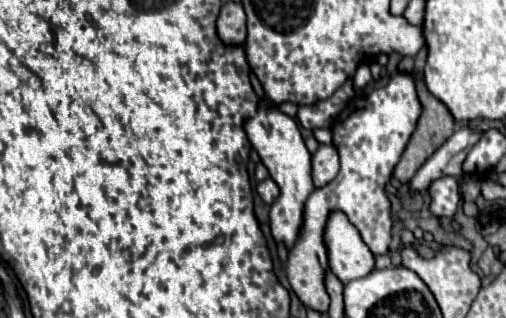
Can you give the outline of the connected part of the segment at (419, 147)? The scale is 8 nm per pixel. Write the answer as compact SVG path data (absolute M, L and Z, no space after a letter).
M422 49L418 55L416 55L416 65L414 65L414 79L416 79L416 91L418 91L418 99L422 103L422 115L418 119L418 125L416 125L416 131L412 133L412 139L408 141L408 147L404 149L398 165L394 167L392 171L392 177L402 181L402 183L408 183L412 179L412 175L420 169L420 165L454 133L454 119L450 115L450 111L446 109L446 105L442 101L438 101L434 95L430 95L430 91L426 89L424 85L424 77L422 77L422 69L424 69L424 61L426 61L426 49Z

